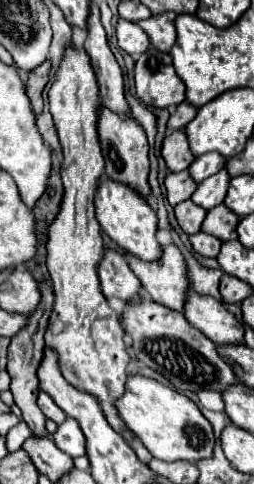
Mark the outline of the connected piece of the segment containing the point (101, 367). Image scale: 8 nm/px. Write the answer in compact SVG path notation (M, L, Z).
M72 43L66 45L54 83L48 91L48 99L64 149L64 199L56 221L48 229L48 271L54 285L54 311L46 329L46 347L56 351L64 379L78 391L94 395L110 427L128 441L142 463L148 463L152 453L138 437L134 437L116 409L116 401L122 397L124 383L128 379L130 355L126 351L120 317L114 309L110 309L98 281L98 265L102 261L104 247L94 211L94 195L98 181L104 175L104 157L96 129L102 99L90 57L84 49L78 49Z

